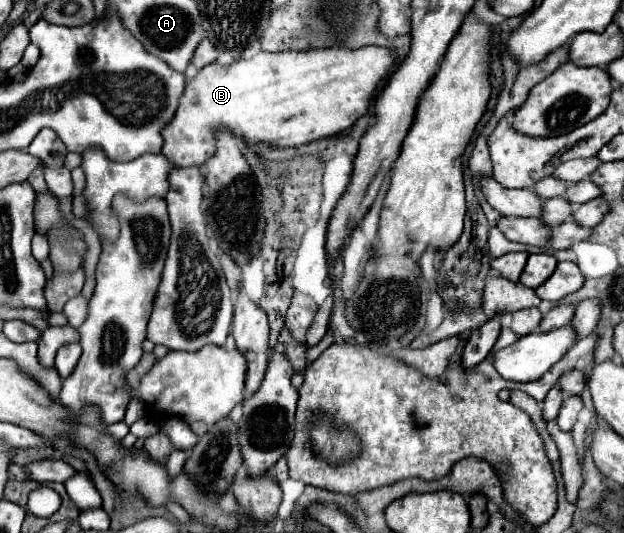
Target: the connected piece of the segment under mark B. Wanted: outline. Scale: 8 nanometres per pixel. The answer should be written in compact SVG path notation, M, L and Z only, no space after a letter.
M335 46L335 48L325 48L325 50L285 50L285 52L259 52L255 54L253 58L247 58L247 60L237 60L233 62L231 66L227 68L221 68L217 64L209 64L205 66L193 80L187 80L185 84L185 94L181 96L181 102L179 102L179 108L177 108L177 114L173 116L173 120L163 128L163 148L161 148L161 154L165 154L165 158L169 158L171 162L175 162L175 166L203 166L205 160L209 160L213 156L213 150L215 150L215 142L217 142L217 126L225 126L231 134L239 134L239 138L245 142L245 144L269 144L269 146L275 146L275 148L291 148L291 146L301 146L301 144L307 144L307 142L313 142L313 140L319 140L319 138L329 138L329 136L335 136L347 128L351 128L361 116L365 116L369 112L369 104L375 96L375 90L379 86L381 80L385 80L385 76L389 76L389 70L395 66L395 60L397 60L397 50L395 48L387 48L387 46L363 46L363 48L357 48L357 50L349 50L349 48L341 48L341 46Z

